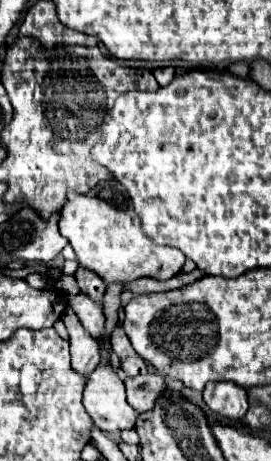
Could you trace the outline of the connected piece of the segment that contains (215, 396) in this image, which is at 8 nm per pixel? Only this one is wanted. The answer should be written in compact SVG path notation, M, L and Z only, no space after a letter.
M209 382L203 400L211 412L229 420L241 420L247 412L247 392L233 382Z

